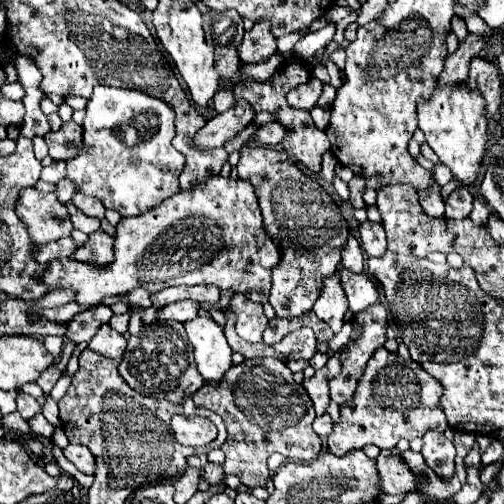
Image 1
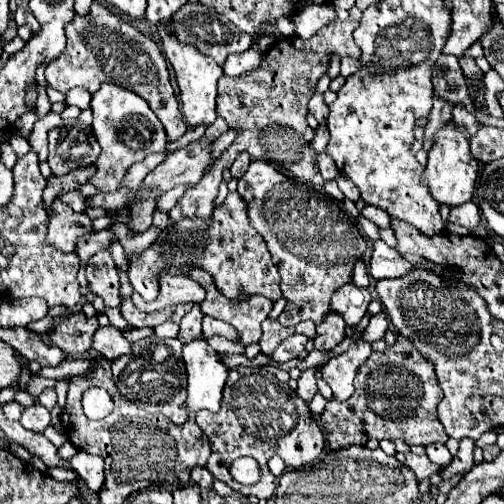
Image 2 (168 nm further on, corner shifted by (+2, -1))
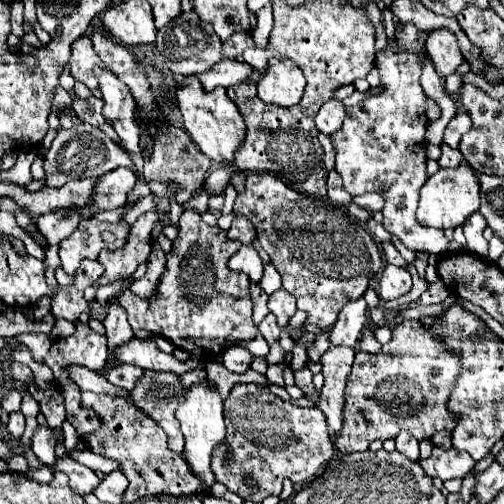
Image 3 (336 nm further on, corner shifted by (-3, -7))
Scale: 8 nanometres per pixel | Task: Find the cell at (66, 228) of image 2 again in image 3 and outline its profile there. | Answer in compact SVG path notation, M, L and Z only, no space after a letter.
M90 219L82 221L72 237L60 243L60 263L68 275L74 275L82 259L96 259L106 249L116 249L126 243L130 225L124 221L108 223Z

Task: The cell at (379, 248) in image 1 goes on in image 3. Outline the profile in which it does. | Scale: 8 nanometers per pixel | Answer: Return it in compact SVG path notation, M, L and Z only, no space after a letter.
M392 263L384 265L382 277L380 277L380 297L384 301L396 299L406 295L412 289L412 277L404 267L396 267Z

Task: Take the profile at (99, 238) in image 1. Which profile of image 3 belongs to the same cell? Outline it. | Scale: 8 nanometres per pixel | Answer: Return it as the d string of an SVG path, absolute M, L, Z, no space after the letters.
M110 299L108 301L108 315L104 319L104 327L106 327L106 337L108 337L108 347L114 349L118 343L124 343L126 339L130 339L132 327L126 321L126 311L124 307L120 307L118 299Z

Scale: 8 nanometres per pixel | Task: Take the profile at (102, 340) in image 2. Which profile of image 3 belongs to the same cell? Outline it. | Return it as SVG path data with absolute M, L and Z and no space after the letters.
M132 337L128 343L122 343L114 349L114 355L118 363L130 363L138 365L142 369L154 369L154 371L174 371L174 373L186 373L196 367L204 367L204 361L190 357L188 361L178 361L168 353L162 353L152 341L140 341Z

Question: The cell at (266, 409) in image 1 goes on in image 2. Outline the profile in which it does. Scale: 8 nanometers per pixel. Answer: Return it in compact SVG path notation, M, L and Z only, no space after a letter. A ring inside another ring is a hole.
M239 367L237 371L241 375L239 407L235 407L235 403L231 401L233 407L229 407L229 409L223 407L217 415L203 411L195 419L211 443L211 457L205 467L219 481L227 483L231 489L235 489L243 495L255 495L261 501L267 501L273 497L275 487L277 487L275 475L267 469L267 461L273 455L279 455L279 457L283 457L283 461L289 469L305 467L321 455L321 451L325 447L325 439L323 439L323 431L321 431L317 419L311 415L307 403L301 401L301 397L287 383L281 383L265 367L257 367L257 369ZM243 455L255 457L261 465L261 481L257 485L235 483L229 475L231 461L235 461L237 457L243 457Z

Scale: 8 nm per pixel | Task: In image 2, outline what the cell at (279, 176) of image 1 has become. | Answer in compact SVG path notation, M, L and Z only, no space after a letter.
M253 161L247 169L247 173L239 179L239 195L247 203L247 213L251 225L263 235L273 261L281 273L281 291L287 299L285 311L279 315L279 323L283 327L295 327L301 321L313 321L319 325L329 313L329 301L331 295L339 289L339 285L345 285L353 277L353 265L363 259L367 251L367 243L359 233L359 227L355 223L349 223L349 217L341 211L341 207L327 195L323 197L317 191L305 191L303 185L289 181L285 175L281 175L277 169L273 169L265 161Z

